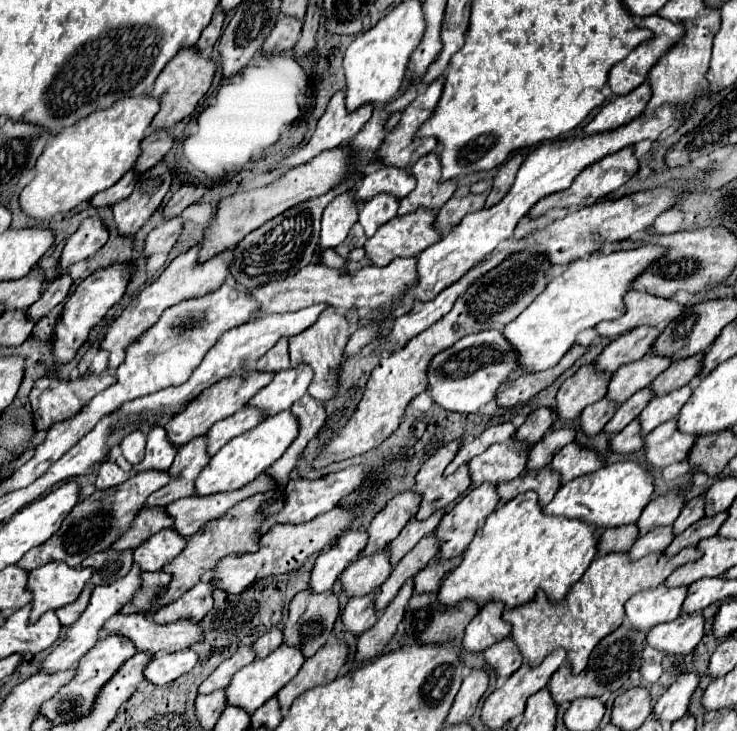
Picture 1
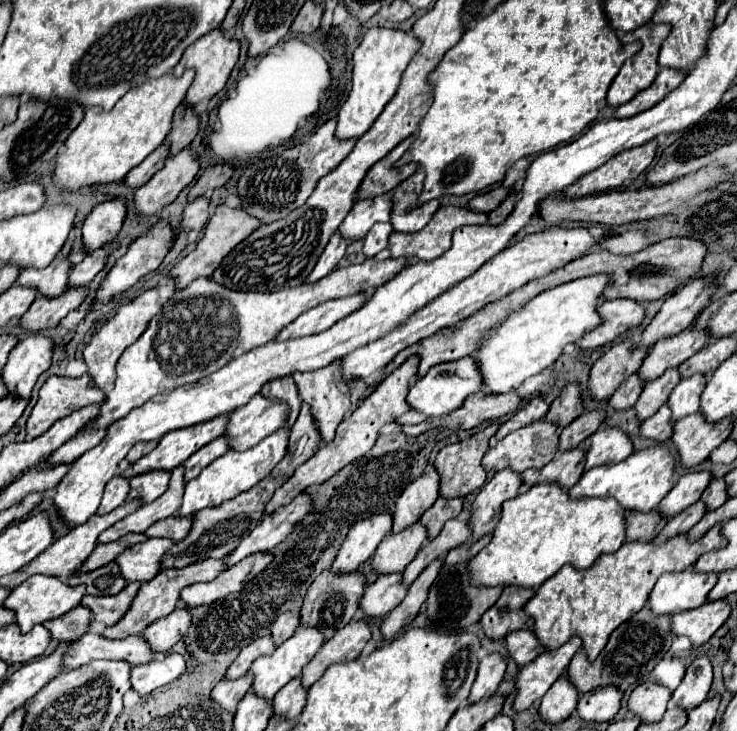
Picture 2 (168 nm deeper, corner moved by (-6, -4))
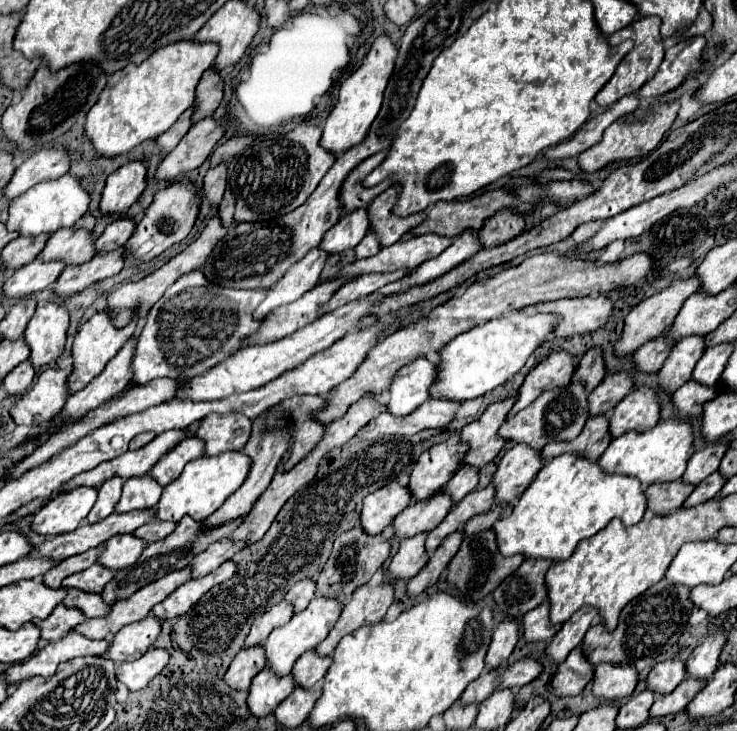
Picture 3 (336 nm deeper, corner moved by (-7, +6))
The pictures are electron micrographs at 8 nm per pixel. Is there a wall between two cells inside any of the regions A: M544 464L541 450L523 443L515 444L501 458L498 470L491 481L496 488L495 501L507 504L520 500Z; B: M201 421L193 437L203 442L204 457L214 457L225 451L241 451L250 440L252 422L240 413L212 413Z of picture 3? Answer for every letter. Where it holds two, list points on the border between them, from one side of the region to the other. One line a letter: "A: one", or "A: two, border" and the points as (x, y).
A: one
B: one

